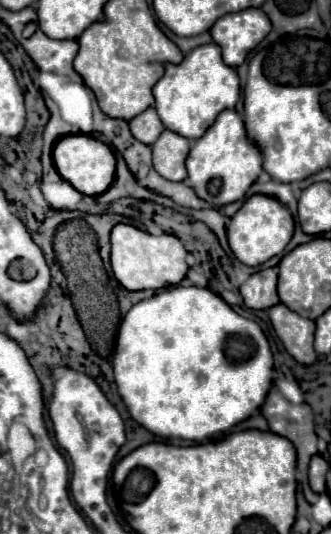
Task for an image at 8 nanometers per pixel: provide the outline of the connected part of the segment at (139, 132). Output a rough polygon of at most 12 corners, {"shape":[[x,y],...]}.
{"shape":[[154,108],[130,120],[134,138],[154,144],[164,124]]}

